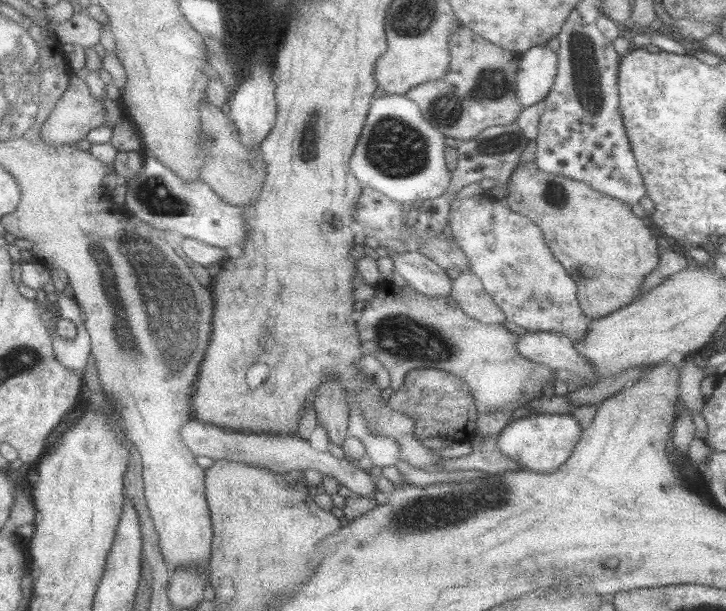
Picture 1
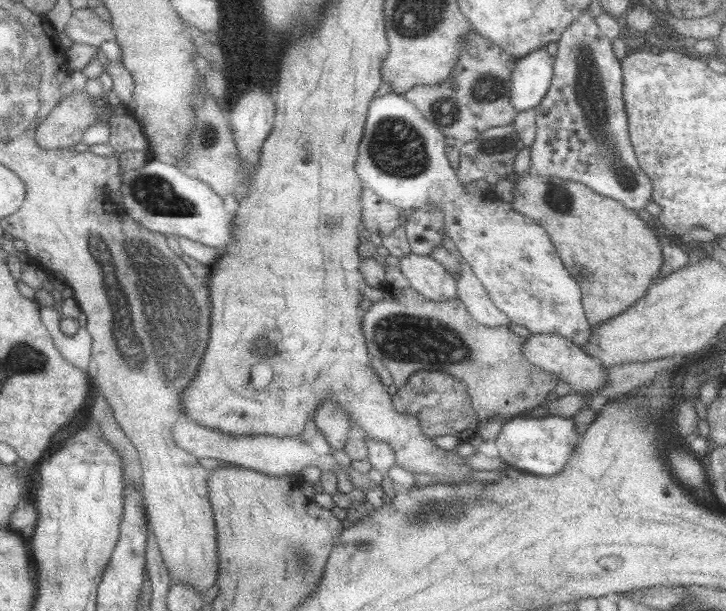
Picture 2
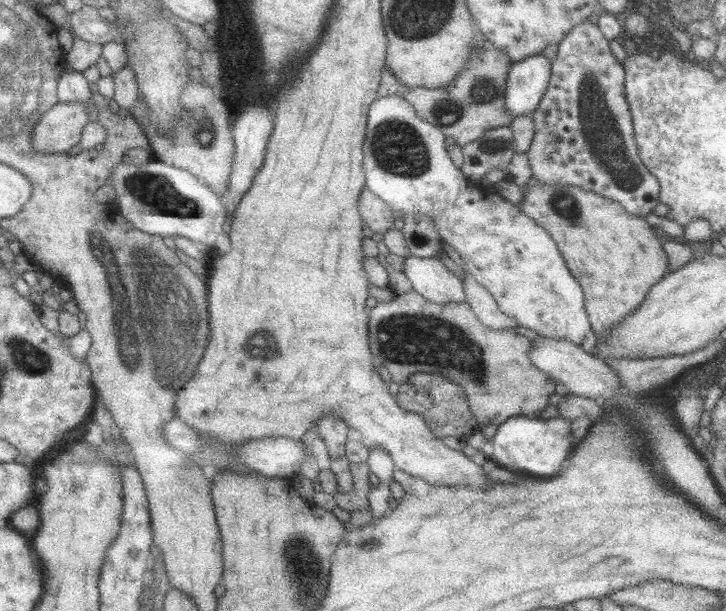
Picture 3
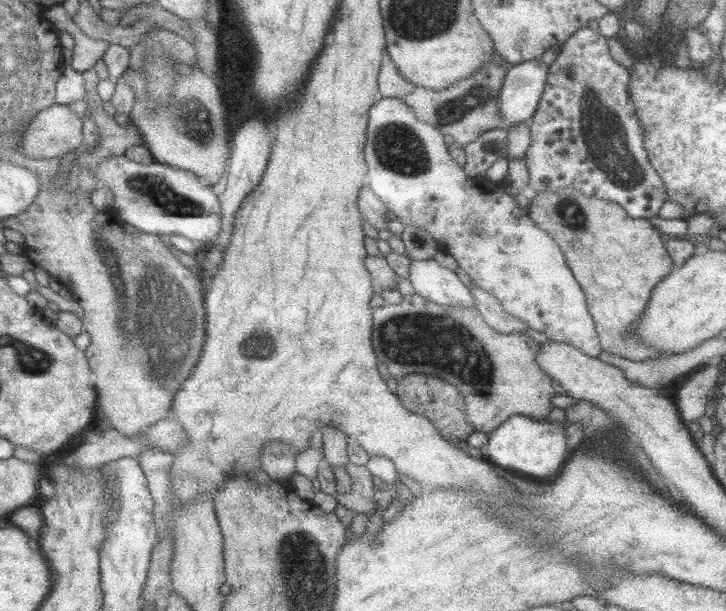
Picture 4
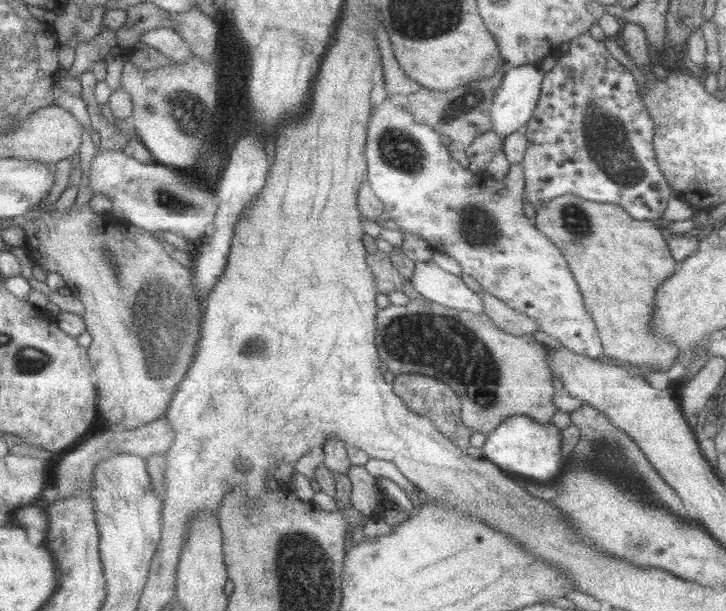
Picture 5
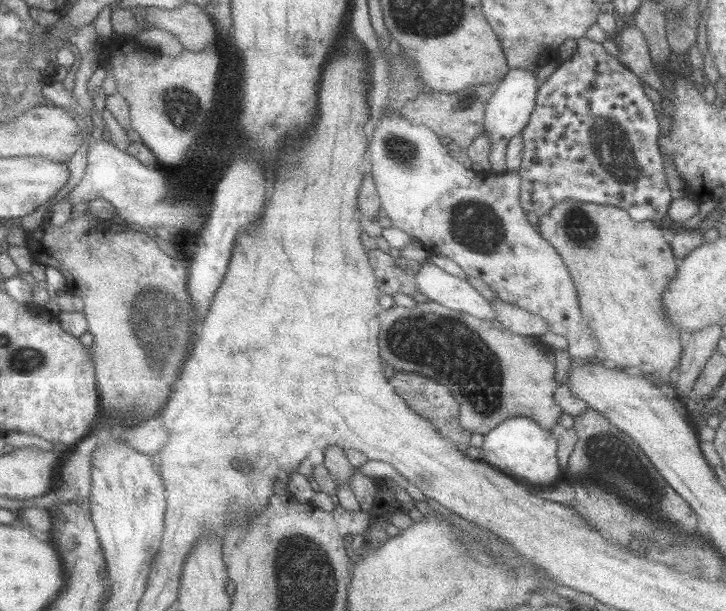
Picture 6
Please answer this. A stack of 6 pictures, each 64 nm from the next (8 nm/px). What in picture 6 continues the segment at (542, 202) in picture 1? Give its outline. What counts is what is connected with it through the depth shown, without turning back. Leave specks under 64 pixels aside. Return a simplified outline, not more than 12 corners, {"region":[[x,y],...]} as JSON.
{"region":[[562,200],[540,234],[605,362],[670,383],[659,223]]}

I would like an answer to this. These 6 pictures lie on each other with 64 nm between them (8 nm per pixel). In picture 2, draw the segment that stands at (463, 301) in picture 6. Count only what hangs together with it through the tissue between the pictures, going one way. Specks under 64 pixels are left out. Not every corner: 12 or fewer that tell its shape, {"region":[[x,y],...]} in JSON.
{"region":[[430,256],[400,258],[401,272],[434,302],[458,299],[457,279]]}

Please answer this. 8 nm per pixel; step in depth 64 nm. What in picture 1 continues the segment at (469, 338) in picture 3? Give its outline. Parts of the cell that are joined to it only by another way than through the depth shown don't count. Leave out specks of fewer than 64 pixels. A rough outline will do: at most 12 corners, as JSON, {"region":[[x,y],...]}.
{"region":[[382,280],[356,320],[390,373],[438,368],[477,413],[542,396],[551,368],[451,296]]}

